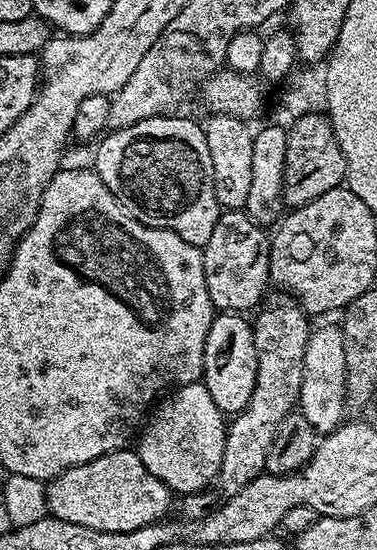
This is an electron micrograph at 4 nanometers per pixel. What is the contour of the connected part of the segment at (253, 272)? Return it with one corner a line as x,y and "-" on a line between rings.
224,210
220,214
217,229
213,229
209,241
202,248
203,264
205,265
205,285
209,289
211,304
215,307
216,312
251,313
264,302
264,300
262,301
263,294
266,293
267,287
269,288
271,277
271,240
268,232
263,231
266,230
254,219
249,218
246,210

